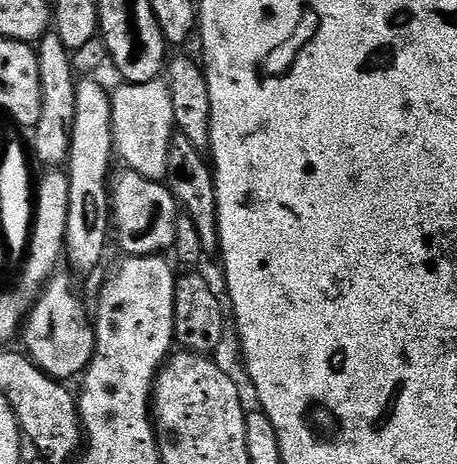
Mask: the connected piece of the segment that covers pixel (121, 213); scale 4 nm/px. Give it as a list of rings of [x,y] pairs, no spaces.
[[[127,168],[111,175],[111,223],[114,240],[127,257],[161,255],[173,249],[176,203],[165,183],[154,182]]]

